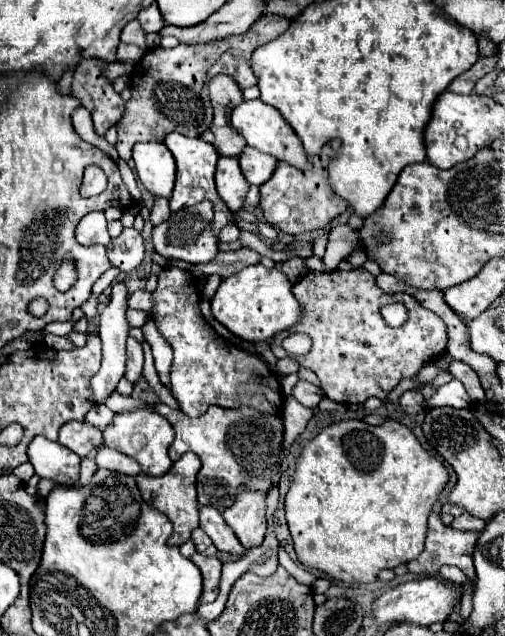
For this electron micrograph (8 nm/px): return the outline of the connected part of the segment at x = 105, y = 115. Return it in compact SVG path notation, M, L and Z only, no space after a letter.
M96 57L84 59L78 63L72 81L72 93L92 113L98 135L104 135L110 127L114 127L124 113L122 97L114 91L112 83L102 73L106 65L106 61Z

